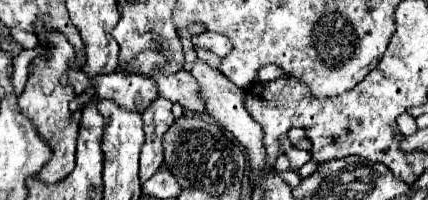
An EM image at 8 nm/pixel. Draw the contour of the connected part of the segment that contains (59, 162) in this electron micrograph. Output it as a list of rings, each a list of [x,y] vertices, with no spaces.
[[[38,22],[36,30],[40,44],[36,46],[36,58],[34,58],[34,72],[26,82],[24,92],[18,96],[18,106],[22,108],[24,116],[30,116],[34,120],[36,132],[48,142],[52,148],[52,158],[46,162],[46,166],[38,172],[38,180],[44,184],[56,184],[68,176],[70,170],[74,170],[74,152],[76,152],[76,136],[78,136],[78,122],[80,114],[72,114],[68,104],[76,98],[74,90],[70,86],[60,84],[60,76],[70,70],[70,60],[74,58],[74,48],[60,32],[46,32],[42,28],[42,22]]]

